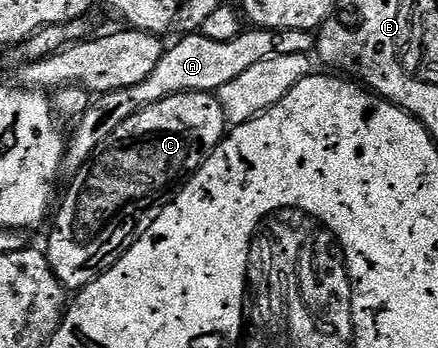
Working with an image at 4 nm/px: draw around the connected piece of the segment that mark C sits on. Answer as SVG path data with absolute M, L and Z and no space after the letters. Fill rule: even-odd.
M179 92L162 102L154 102L145 108L139 108L114 134L110 134L103 144L93 152L82 170L71 178L72 185L60 204L60 213L56 216L56 229L48 236L46 255L58 282L68 290L85 288L94 282L103 272L110 270L142 238L145 228L149 228L152 219L170 203L176 195L175 180L183 181L197 172L205 158L210 155L226 135L224 111L219 95L211 92Z

